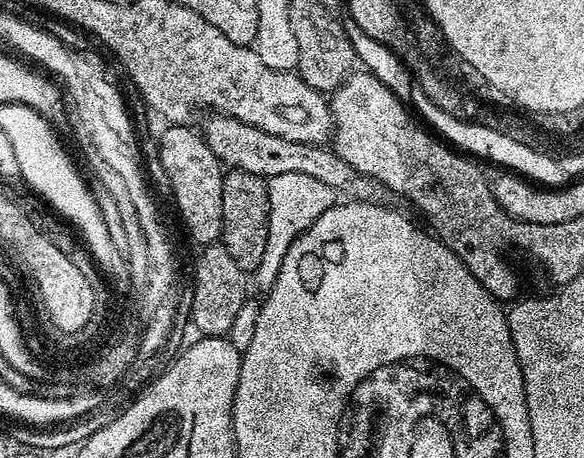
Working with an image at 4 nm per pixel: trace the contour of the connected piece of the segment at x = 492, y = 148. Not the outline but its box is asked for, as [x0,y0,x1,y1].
[409,85,559,189]

